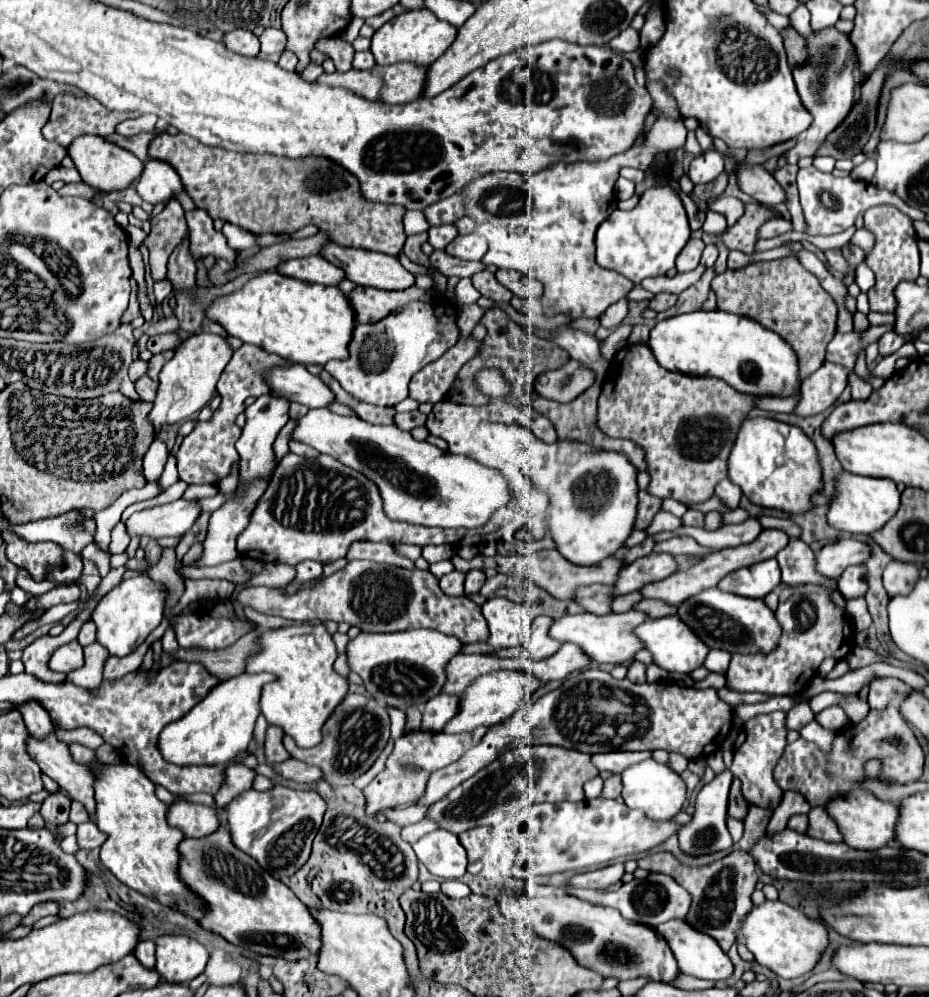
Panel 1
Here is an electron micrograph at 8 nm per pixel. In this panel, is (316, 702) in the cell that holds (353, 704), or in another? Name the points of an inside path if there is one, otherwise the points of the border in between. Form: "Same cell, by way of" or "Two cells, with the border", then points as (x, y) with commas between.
Two cells, with the border (321, 742), (323, 741), (323, 726), (325, 722), (332, 716), (332, 713), (335, 713), (335, 710), (339, 708), (351, 690)

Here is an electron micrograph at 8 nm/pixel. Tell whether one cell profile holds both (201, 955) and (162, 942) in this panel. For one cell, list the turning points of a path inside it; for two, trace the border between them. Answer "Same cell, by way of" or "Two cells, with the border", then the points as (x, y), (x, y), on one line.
Same cell, by way of (193, 953)

